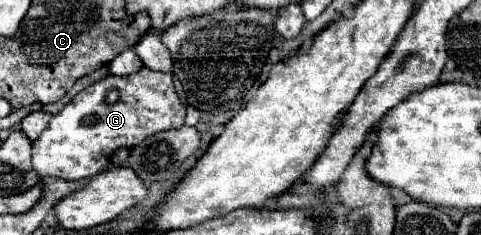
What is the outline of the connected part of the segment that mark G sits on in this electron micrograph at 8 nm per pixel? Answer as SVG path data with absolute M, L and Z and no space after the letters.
M140 68L130 76L104 76L96 84L78 92L52 120L48 128L40 134L38 140L32 142L32 166L40 178L56 176L64 180L80 180L94 176L108 168L110 156L120 148L132 148L140 144L144 138L170 128L180 128L184 124L186 108L182 106L178 94L174 92L172 74L170 72L154 72L150 68Z

